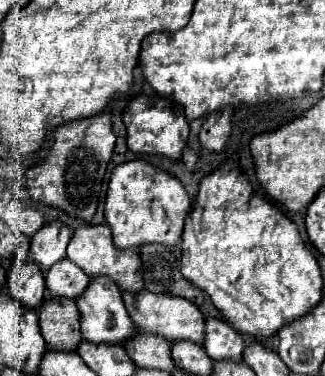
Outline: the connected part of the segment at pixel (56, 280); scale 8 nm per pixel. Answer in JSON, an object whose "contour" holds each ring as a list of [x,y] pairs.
{"contour":[[[67,257],[49,267],[45,281],[51,297],[69,299],[77,299],[89,285],[89,277],[85,275],[85,271],[81,271],[81,267]]]}

